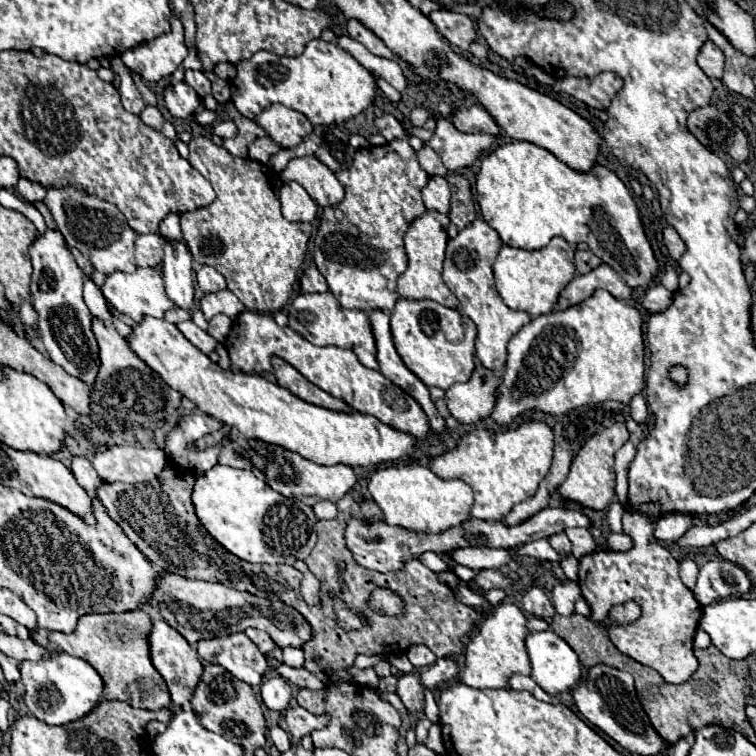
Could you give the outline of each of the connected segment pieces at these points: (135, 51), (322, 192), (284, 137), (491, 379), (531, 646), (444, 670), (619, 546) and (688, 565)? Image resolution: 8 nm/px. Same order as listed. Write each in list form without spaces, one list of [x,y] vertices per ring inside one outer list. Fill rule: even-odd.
[[[173,16],[169,34],[125,50],[121,60],[131,72],[139,72],[149,82],[159,82],[161,78],[171,76],[187,58],[187,54],[189,52],[183,44],[183,26],[179,18]]]
[[[315,156],[293,158],[281,172],[281,178],[283,182],[293,180],[301,184],[307,190],[307,194],[323,208],[339,204],[345,196],[345,190],[341,182],[335,178],[335,174]]]
[[[271,104],[261,114],[255,116],[255,124],[265,130],[265,134],[279,146],[291,148],[297,146],[303,136],[311,134],[311,122],[295,110],[285,108],[283,104]]]
[[[477,364],[467,382],[453,384],[445,390],[449,412],[461,424],[477,424],[485,420],[495,408],[499,384],[501,376],[497,372]]]
[[[553,630],[531,632],[527,636],[527,652],[531,658],[531,676],[547,694],[561,694],[577,686],[581,664],[573,648]]]
[[[445,656],[445,658],[437,658],[437,662],[427,670],[427,672],[421,672],[419,678],[421,678],[421,684],[431,688],[433,692],[437,692],[437,686],[441,682],[449,682],[457,676],[459,672],[459,666],[455,662],[453,656]]]
[[[611,534],[607,542],[609,542],[611,550],[619,550],[619,552],[625,552],[625,550],[633,548],[633,540],[627,534]]]
[[[683,560],[683,562],[681,562],[681,570],[679,570],[681,580],[683,580],[683,584],[685,584],[687,588],[691,588],[691,590],[695,588],[697,572],[699,572],[699,568],[697,568],[697,564],[695,564],[693,560]]]

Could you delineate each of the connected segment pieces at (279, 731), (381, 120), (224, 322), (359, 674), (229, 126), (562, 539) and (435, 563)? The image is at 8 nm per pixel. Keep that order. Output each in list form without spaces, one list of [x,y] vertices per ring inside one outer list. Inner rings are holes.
[[[271,726],[269,734],[271,734],[273,744],[279,748],[279,752],[287,752],[289,750],[289,736],[281,726]]]
[[[385,114],[385,116],[375,118],[375,126],[379,128],[381,136],[383,136],[387,142],[391,142],[391,140],[395,140],[395,138],[405,136],[405,132],[403,132],[401,124],[399,124],[391,114]]]
[[[217,314],[217,316],[213,316],[211,320],[207,320],[207,324],[209,324],[207,332],[209,332],[209,334],[215,338],[215,340],[223,342],[223,340],[227,338],[229,330],[231,330],[233,320],[231,320],[229,316],[225,316],[225,314]]]
[[[355,666],[347,668],[349,676],[357,682],[357,684],[363,684],[363,686],[371,686],[371,688],[377,688],[379,686],[379,676],[375,674],[373,668],[365,668],[365,670],[359,670]]]
[[[233,121],[221,122],[213,128],[213,132],[221,138],[232,138],[237,134],[237,127]]]
[[[563,532],[551,536],[549,542],[551,542],[551,546],[553,546],[559,554],[571,554],[571,542],[569,542],[569,538],[567,538]]]
[[[425,552],[425,556],[419,556],[419,560],[433,572],[443,572],[447,570],[447,564],[441,560],[441,556],[437,556],[435,552]]]

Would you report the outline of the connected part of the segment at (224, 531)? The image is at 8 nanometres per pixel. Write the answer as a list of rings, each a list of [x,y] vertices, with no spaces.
[[[217,464],[197,476],[191,500],[203,528],[245,562],[293,564],[295,560],[305,560],[317,542],[313,508],[301,500],[281,496],[263,480],[257,480],[251,470]]]

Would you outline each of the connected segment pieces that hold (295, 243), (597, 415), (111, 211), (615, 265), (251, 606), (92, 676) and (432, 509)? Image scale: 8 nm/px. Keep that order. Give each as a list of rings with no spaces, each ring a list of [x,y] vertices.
[[[197,136],[189,142],[189,164],[211,180],[217,194],[211,206],[179,216],[193,260],[217,268],[247,310],[281,310],[291,298],[297,270],[305,258],[311,224],[293,224],[281,216],[277,192],[283,182],[273,168],[261,162],[233,156],[223,146],[215,146],[211,138]]]
[[[601,402],[601,404],[591,404],[591,406],[575,408],[573,412],[565,414],[563,418],[559,418],[557,424],[553,426],[553,434],[555,434],[555,454],[553,454],[553,464],[551,464],[549,474],[547,474],[547,476],[543,478],[543,482],[539,484],[537,492],[535,492],[529,500],[525,500],[525,502],[513,506],[513,512],[509,512],[509,516],[505,516],[501,522],[503,522],[505,526],[521,524],[521,522],[525,522],[529,516],[533,516],[533,514],[537,514],[539,510],[547,508],[547,506],[549,506],[549,498],[557,492],[559,484],[561,484],[561,482],[565,480],[565,476],[569,474],[569,466],[571,466],[571,462],[573,462],[573,456],[581,450],[581,446],[583,446],[595,432],[603,430],[605,426],[613,426],[613,424],[619,422],[619,420],[625,422],[627,428],[631,430],[631,440],[633,440],[633,444],[639,444],[639,442],[643,440],[643,430],[641,430],[639,424],[635,424],[635,422],[631,420],[631,416],[629,416],[629,406],[619,404],[619,402]]]
[[[61,188],[61,190],[47,190],[45,206],[53,214],[53,220],[61,234],[65,236],[67,244],[71,248],[77,248],[85,258],[91,260],[93,268],[101,274],[113,274],[113,272],[133,272],[135,258],[133,258],[133,242],[137,234],[129,228],[125,216],[119,212],[115,204],[103,202],[95,196],[89,196],[83,190],[75,188]]]
[[[513,140],[481,160],[475,200],[485,222],[497,230],[507,246],[537,250],[549,244],[553,236],[563,236],[569,244],[585,242],[629,288],[645,288],[657,276],[659,264],[645,236],[637,204],[617,174],[603,166],[581,174],[557,160],[549,150]]]
[[[163,574],[159,578],[159,588],[151,596],[151,604],[189,644],[195,644],[201,638],[245,632],[249,626],[263,628],[279,648],[303,648],[305,642],[313,638],[313,630],[307,620],[293,606],[287,606],[281,600],[257,598],[249,592],[239,592],[223,584],[187,580],[177,574]]]
[[[53,652],[49,660],[23,660],[21,662],[21,680],[27,688],[23,700],[31,714],[51,726],[63,726],[73,720],[89,714],[103,700],[103,680],[97,670],[85,660],[65,654]]]
[[[385,466],[375,470],[369,480],[369,492],[385,514],[385,522],[411,532],[437,534],[469,520],[473,490],[463,480],[441,480],[427,466]]]

